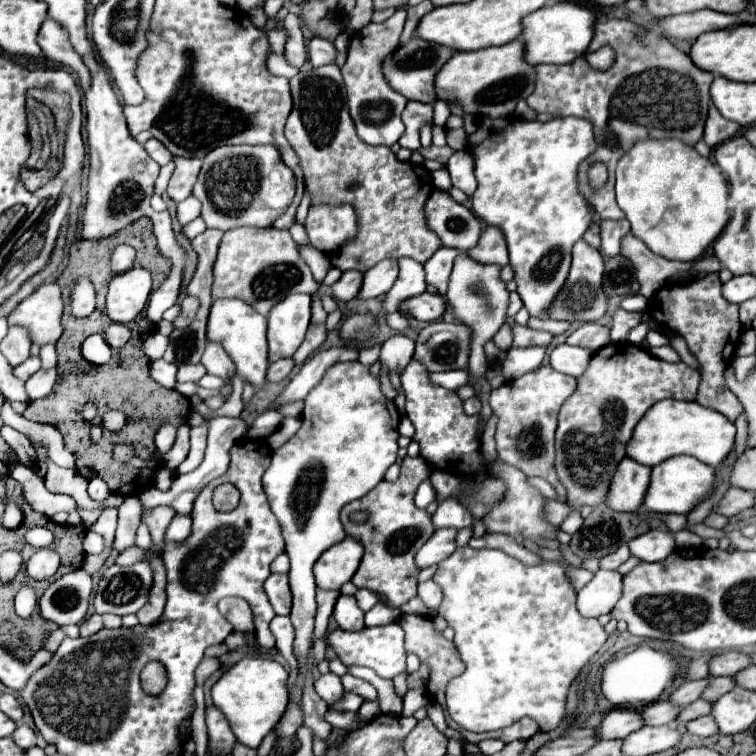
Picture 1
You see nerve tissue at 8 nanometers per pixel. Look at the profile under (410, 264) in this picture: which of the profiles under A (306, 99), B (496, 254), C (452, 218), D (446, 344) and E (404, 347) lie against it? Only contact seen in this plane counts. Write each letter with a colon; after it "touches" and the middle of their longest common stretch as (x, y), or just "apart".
A: touches (411, 258)
B: apart
C: apart
D: apart
E: apart

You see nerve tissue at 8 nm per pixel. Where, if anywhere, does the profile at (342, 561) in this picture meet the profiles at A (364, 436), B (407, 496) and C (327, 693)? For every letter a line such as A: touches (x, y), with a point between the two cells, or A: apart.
A: touches (319, 556)
B: touches (363, 551)
C: apart

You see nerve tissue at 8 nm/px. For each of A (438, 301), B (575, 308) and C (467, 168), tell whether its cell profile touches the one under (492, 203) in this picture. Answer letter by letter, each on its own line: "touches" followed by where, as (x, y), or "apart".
A: apart
B: touches (566, 277)
C: touches (473, 171)

